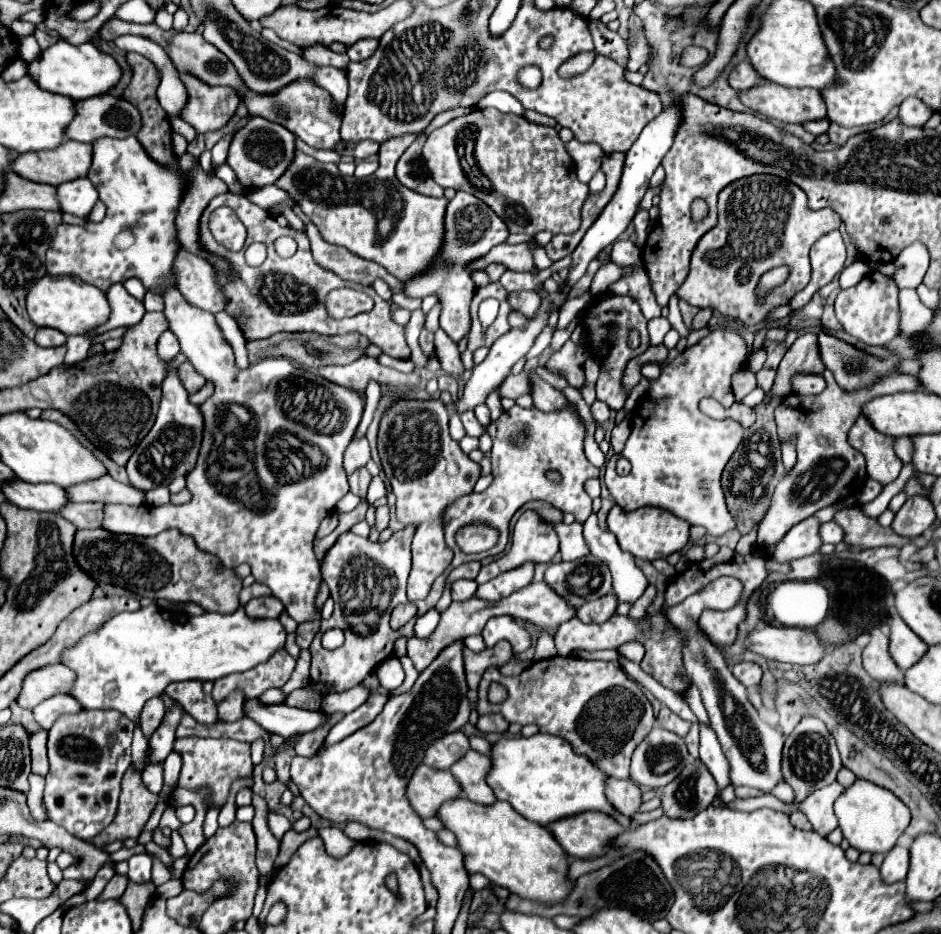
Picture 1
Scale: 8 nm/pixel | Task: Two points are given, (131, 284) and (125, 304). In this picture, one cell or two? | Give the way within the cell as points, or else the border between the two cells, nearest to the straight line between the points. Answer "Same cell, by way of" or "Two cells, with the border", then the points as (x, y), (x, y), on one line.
Two cells, with the border (122, 283), (124, 289), (127, 291), (127, 294), (132, 295), (134, 299), (137, 299), (137, 302), (143, 303)

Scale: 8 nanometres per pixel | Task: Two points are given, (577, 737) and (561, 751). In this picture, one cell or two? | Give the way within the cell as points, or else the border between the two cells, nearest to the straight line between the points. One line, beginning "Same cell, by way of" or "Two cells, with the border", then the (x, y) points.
Two cells, with the border (540, 732), (565, 739), (572, 746), (574, 753), (588, 758), (589, 762), (592, 762), (593, 766), (598, 767), (600, 770)

